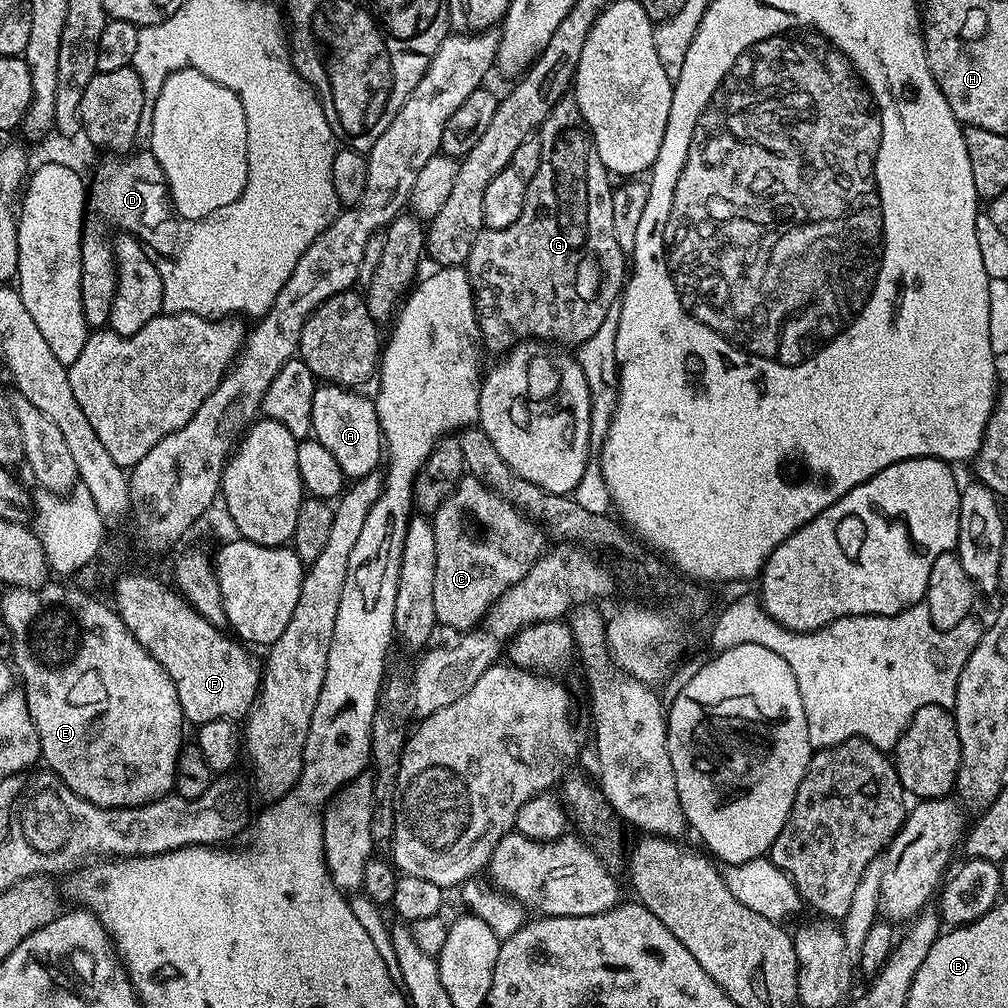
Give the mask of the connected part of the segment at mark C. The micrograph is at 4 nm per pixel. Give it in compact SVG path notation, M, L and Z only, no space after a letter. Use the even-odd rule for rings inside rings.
M465 475L456 484L456 489L449 494L442 506L438 506L438 510L431 517L432 529L434 530L434 546L436 547L436 569L434 570L434 614L437 621L441 625L444 624L448 628L460 628L456 630L471 630L481 623L482 610L491 608L492 603L498 599L502 593L509 588L514 582L518 582L530 570L530 566L534 566L537 560L540 559L542 553L545 551L544 536L546 540L545 529L541 528L535 520L524 515L518 511L514 506L510 506L510 502L506 502L494 490L490 490L482 482L478 482L474 477Z

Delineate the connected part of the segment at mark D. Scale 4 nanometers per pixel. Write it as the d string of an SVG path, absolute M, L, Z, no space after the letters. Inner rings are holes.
M151 150L140 151L109 155L105 164L97 166L96 177L90 180L82 234L82 314L92 330L107 325L114 306L116 257L112 228L139 238L161 257L171 257L178 248L177 221L164 171Z

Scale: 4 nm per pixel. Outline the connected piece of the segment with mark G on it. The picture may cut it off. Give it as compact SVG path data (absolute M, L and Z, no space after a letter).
M572 98L559 100L541 122L538 135L542 142L542 162L538 162L538 174L534 174L534 178L527 181L524 189L524 205L518 222L510 222L510 226L505 228L485 228L478 234L466 261L468 281L472 287L472 301L476 307L476 322L480 326L481 337L486 344L488 339L490 347L501 350L513 348L522 340L543 340L557 346L569 346L568 344L579 346L582 342L586 342L586 338L590 338L590 334L594 334L594 330L598 330L598 326L602 326L602 318L606 318L606 314L617 303L626 283L626 254L618 246L614 226L615 206L612 200L614 184L608 181L610 173L604 168L602 159L598 156L591 130L583 120L576 101Z

